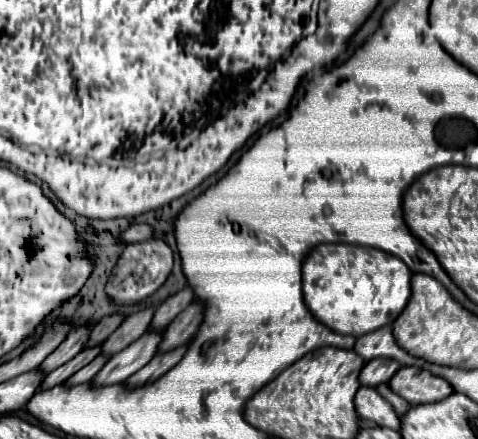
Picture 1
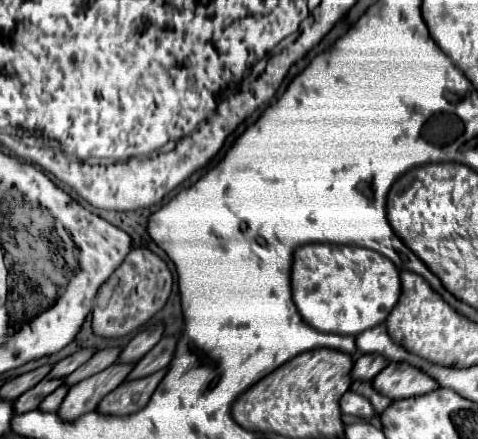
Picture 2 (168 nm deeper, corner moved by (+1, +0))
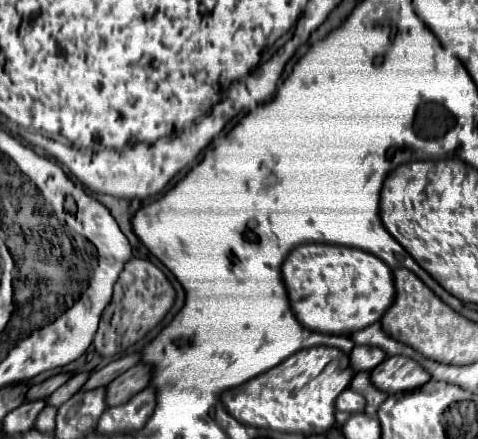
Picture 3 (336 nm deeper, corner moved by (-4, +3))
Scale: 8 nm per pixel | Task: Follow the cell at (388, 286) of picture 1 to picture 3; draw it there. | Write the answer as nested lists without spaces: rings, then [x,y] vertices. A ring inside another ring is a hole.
[[[323,243],[299,245],[287,255],[281,269],[291,309],[299,323],[311,331],[351,335],[381,321],[395,299],[393,271],[381,259],[355,247]]]

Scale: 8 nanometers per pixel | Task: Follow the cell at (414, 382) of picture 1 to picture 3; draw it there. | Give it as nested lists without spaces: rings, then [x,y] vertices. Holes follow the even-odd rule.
[[[395,355],[387,357],[371,371],[371,381],[379,391],[393,395],[399,391],[413,391],[421,387],[423,383],[431,381],[431,375],[413,359]]]

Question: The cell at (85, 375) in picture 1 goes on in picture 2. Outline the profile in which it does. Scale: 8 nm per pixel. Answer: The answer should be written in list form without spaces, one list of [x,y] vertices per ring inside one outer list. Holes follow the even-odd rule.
[[[60,386],[58,390],[54,390],[46,400],[42,400],[40,410],[42,410],[42,412],[56,412],[56,410],[58,410],[58,406],[62,404],[62,398],[66,396],[66,392],[68,392],[68,388],[66,388],[66,386]]]

